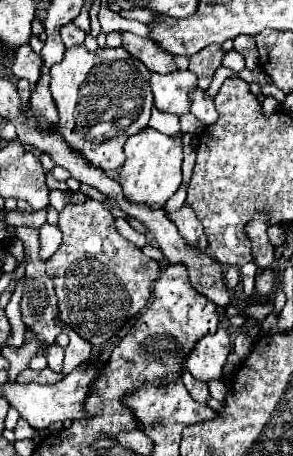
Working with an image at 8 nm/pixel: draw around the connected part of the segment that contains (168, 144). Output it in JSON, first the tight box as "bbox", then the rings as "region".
{"bbox":[119,127,183,209],"region":[[[151,127],[143,129],[137,135],[131,135],[125,143],[125,163],[119,171],[119,185],[127,201],[145,205],[149,209],[163,209],[167,199],[179,189],[181,163],[183,163],[183,147],[179,137],[167,137]]]}

